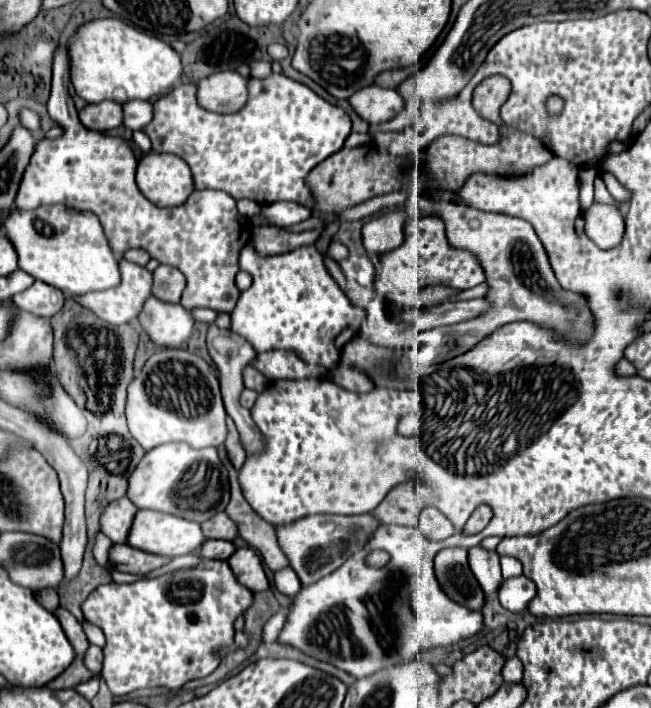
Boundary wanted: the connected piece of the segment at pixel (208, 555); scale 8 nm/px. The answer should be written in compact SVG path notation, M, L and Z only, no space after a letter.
M209 539L205 541L205 545L201 545L199 555L205 559L229 559L231 553L235 553L235 545L231 541L223 541L223 539Z

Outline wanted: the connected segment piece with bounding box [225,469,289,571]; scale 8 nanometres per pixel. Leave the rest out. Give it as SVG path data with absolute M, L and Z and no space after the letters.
M231 469L231 501L227 505L227 515L237 523L239 527L239 535L261 553L263 561L267 563L267 567L271 571L281 571L285 567L289 567L289 559L283 553L283 549L279 547L277 541L277 531L273 525L269 525L267 521L263 521L253 509L251 505L247 505L241 485L237 481L237 471Z

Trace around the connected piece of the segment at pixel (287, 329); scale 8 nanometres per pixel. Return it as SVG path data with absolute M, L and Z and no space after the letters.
M245 245L245 247L241 249L241 255L239 255L239 267L241 267L243 271L247 271L247 273L253 277L253 285L251 285L247 291L243 291L243 293L241 293L241 297L239 297L237 305L235 305L235 309L231 311L231 331L233 331L233 333L237 333L237 335L241 335L243 339L247 339L247 341L255 347L255 351L257 351L257 353L267 353L267 351L275 351L275 349L291 351L291 353L295 353L297 357L301 357L301 361L305 361L305 363L325 367L326 375L326 369L333 369L333 367L337 365L339 355L341 355L341 347L343 347L349 339L353 339L359 331L360 335L365 336L367 339L367 333L371 333L375 327L383 327L383 325L387 325L387 323L367 321L367 319L369 319L369 317L367 317L367 309L353 305L353 303L349 301L349 297L343 293L343 289L339 289L339 287L341 288L345 285L345 281L341 281L339 285L333 281L333 277L331 277L331 275L327 273L327 269L325 269L325 265L323 265L323 257L321 257L321 253L315 249L315 245L303 245L303 247L299 247L299 249L293 249L293 251L289 251L289 253L281 253L281 255L259 255L259 253L257 253L251 245Z

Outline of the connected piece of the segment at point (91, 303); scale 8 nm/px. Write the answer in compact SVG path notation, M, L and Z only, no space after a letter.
M125 259L119 261L121 267L121 285L107 291L87 293L77 297L77 301L91 309L99 319L111 325L125 325L139 317L147 297L151 297L153 275L135 263Z

